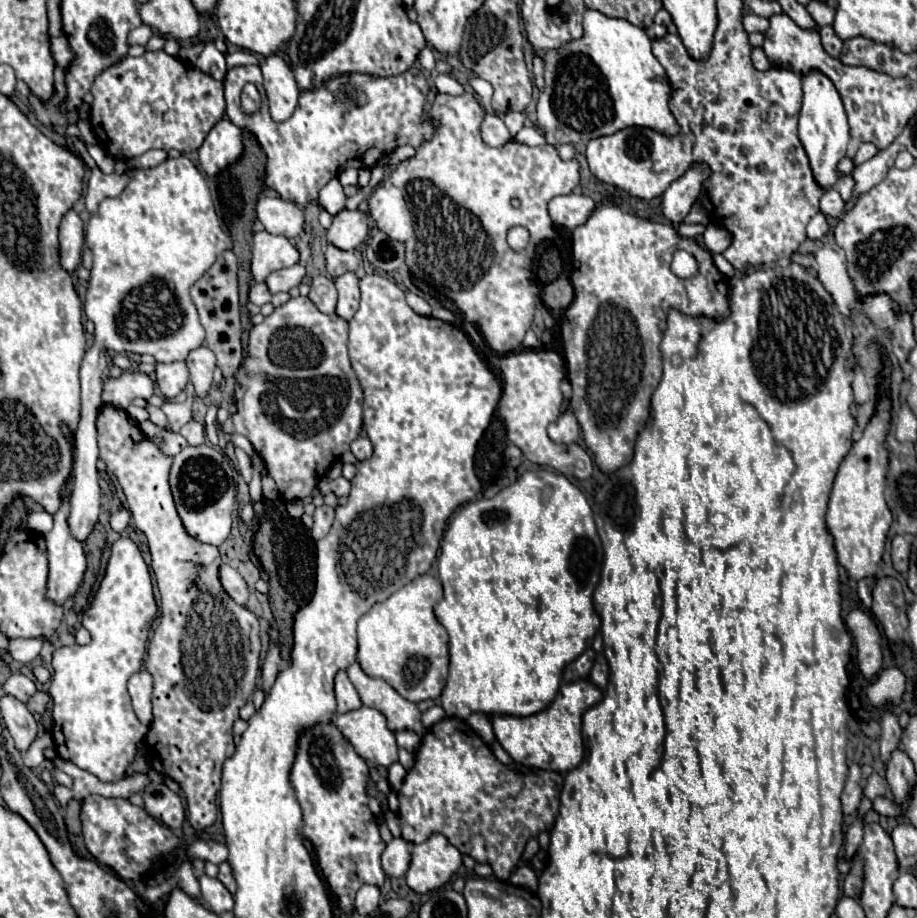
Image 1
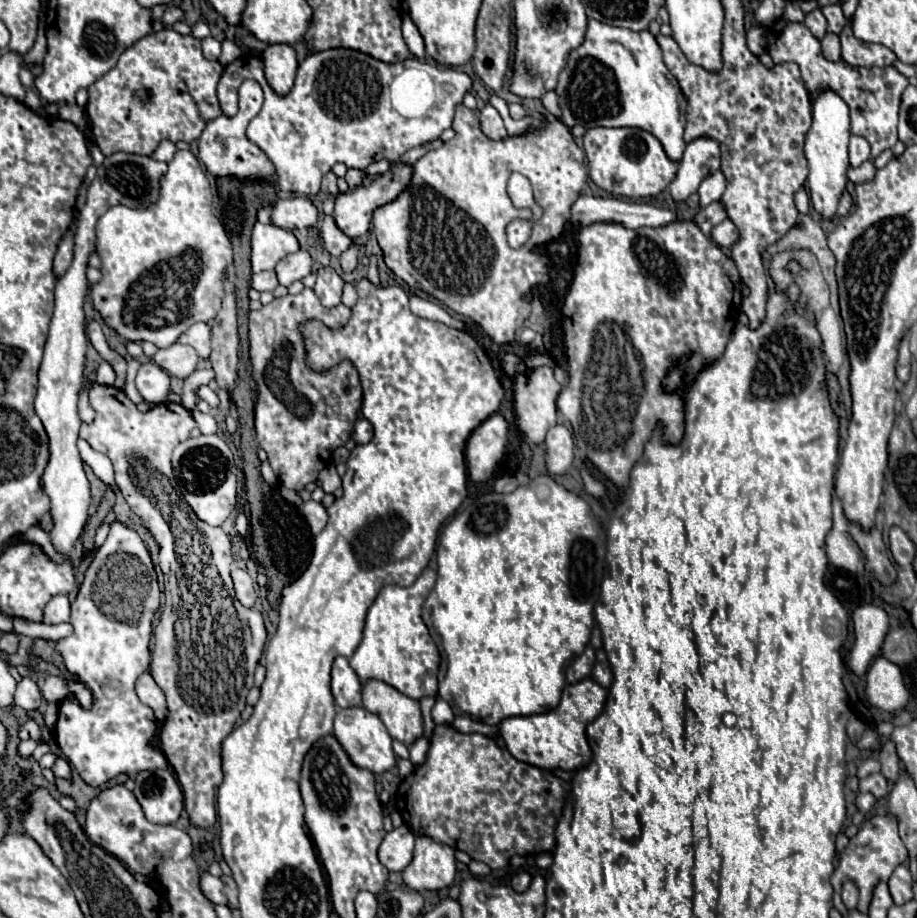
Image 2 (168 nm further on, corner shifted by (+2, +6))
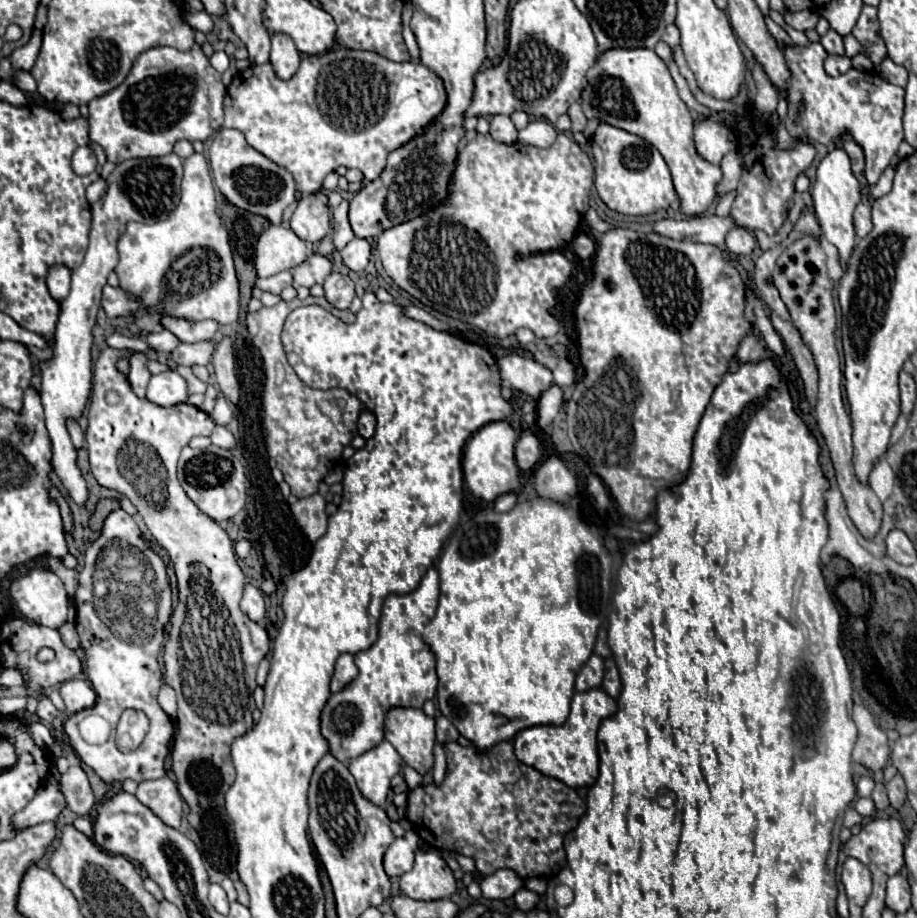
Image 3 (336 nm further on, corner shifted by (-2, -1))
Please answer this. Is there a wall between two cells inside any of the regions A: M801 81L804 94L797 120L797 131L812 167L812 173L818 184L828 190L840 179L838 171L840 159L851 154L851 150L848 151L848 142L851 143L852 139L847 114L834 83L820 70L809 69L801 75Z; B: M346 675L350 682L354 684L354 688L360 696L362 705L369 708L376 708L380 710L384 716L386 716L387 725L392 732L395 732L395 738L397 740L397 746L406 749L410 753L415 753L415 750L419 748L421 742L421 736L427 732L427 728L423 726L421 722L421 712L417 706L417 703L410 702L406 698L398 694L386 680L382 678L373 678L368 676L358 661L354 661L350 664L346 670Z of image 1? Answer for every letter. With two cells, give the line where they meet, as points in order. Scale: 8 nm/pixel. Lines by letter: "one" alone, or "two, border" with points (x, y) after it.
A: one
B: two, border (395, 733), (400, 729), (413, 729), (420, 736)

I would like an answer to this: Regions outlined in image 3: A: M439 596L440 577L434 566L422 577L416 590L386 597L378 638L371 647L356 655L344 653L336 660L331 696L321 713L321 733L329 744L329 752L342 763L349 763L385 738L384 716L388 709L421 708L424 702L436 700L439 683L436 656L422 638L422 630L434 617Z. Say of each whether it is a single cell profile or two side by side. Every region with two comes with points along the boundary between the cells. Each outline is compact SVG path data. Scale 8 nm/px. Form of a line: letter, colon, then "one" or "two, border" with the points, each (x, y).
A: two, border (353, 655), (357, 675), (345, 687), (331, 694)

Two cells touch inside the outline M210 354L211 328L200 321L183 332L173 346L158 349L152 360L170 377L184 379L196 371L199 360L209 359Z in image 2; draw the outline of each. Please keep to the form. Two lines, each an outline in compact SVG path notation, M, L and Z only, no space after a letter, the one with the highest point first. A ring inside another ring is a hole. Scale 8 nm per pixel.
M195 322L190 329L178 337L178 343L192 346L201 360L209 359L211 354L211 328L207 322Z
M176 341L173 346L158 349L152 360L170 377L184 379L196 371L200 359L195 348Z

